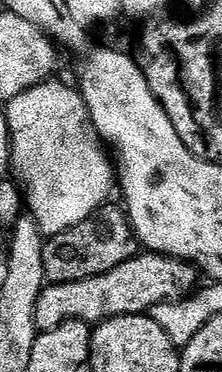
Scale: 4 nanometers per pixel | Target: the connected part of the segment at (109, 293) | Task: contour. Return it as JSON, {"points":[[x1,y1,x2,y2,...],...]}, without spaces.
{"points":[[145,251,122,262,122,266,114,266,114,270,101,276,65,284,48,284,38,298,37,333,58,330,58,326,71,320,84,320,95,326,119,316,151,313,154,306,166,304,169,300,182,300,197,291,196,276,198,277,197,269,187,260]]}

